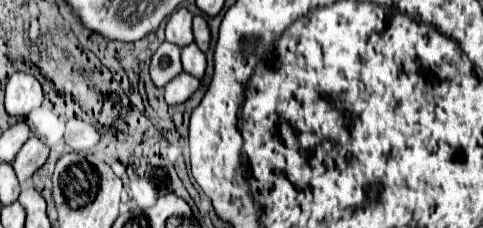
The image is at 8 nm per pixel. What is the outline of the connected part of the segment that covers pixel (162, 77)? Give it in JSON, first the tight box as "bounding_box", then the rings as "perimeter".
{"bounding_box":[150,41,182,91],"perimeter":[[[164,41],[150,59],[150,79],[162,91],[168,81],[172,81],[182,71],[180,65],[180,49],[176,45]]]}

